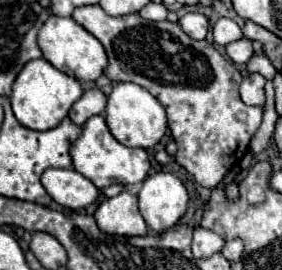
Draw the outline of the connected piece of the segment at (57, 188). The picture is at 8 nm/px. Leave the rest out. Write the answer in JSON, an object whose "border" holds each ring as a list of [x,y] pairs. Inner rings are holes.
{"border":[[[45,169],[41,183],[55,203],[73,211],[85,209],[99,197],[99,189],[75,169]]]}

